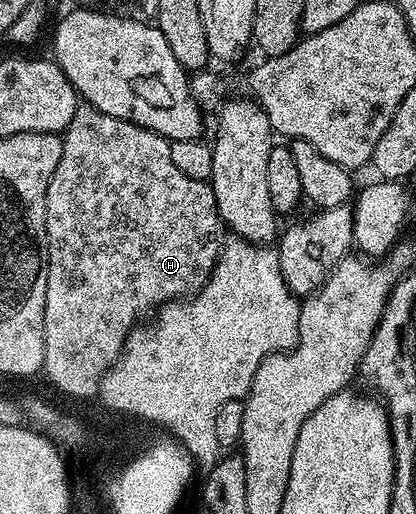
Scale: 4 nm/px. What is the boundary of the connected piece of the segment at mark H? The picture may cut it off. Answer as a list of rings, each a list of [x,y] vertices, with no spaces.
[[[79,106],[72,114],[72,122],[62,136],[62,157],[56,162],[56,170],[48,182],[46,195],[46,261],[48,262],[48,286],[46,287],[46,305],[44,306],[44,376],[58,387],[59,393],[70,397],[94,398],[99,395],[102,378],[111,366],[118,361],[126,346],[130,332],[143,318],[157,313],[171,300],[185,300],[195,296],[208,282],[212,270],[218,265],[218,253],[224,243],[224,225],[218,216],[218,207],[212,186],[204,180],[184,178],[180,169],[172,163],[170,141],[147,128],[133,124],[130,120],[112,118],[89,106]]]

